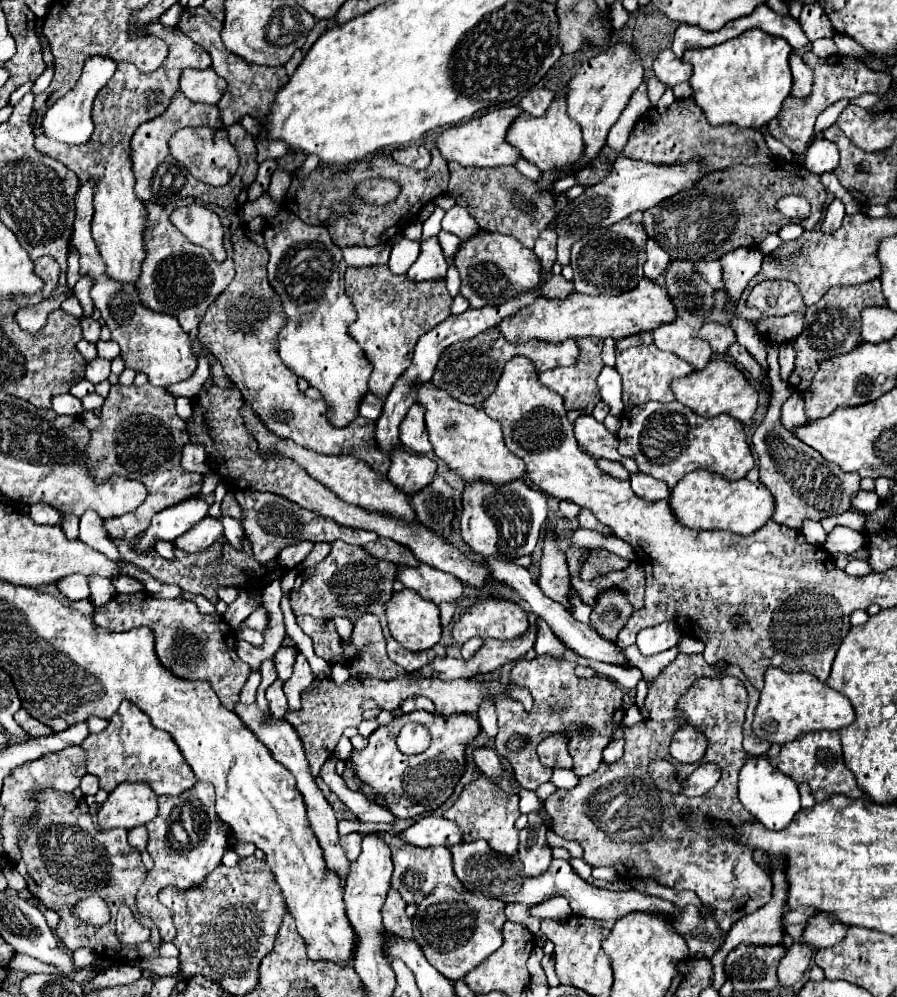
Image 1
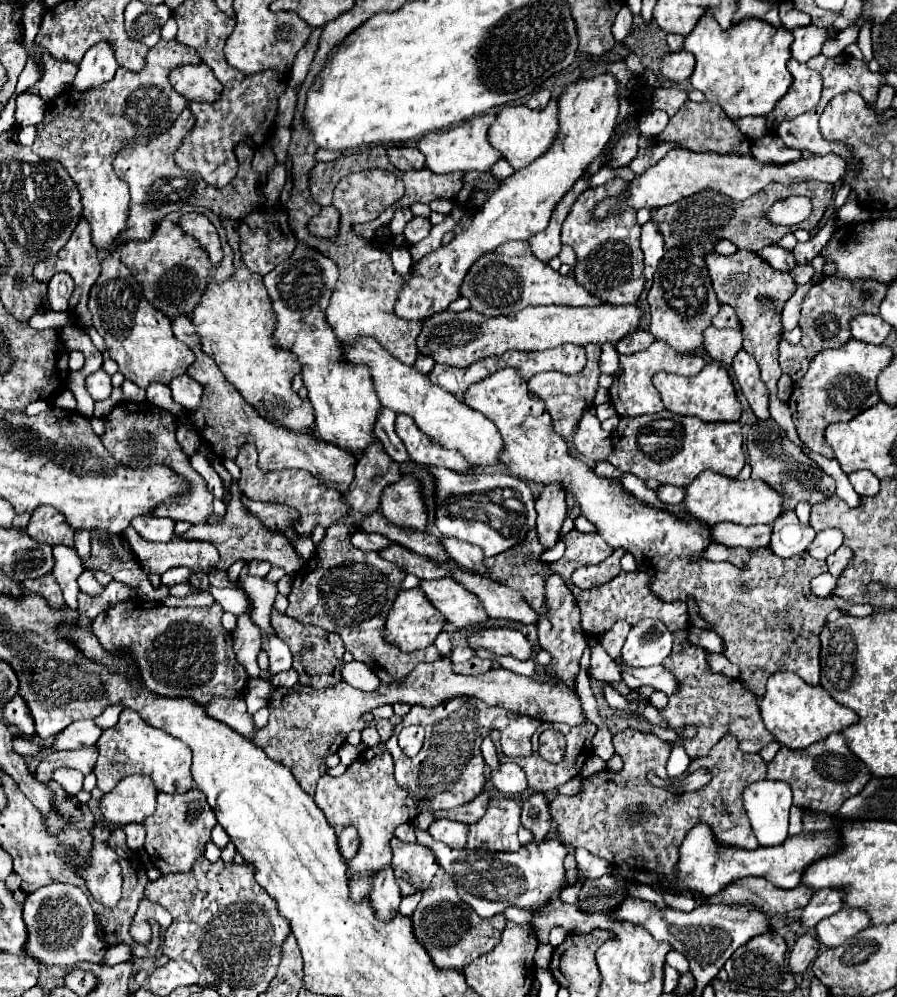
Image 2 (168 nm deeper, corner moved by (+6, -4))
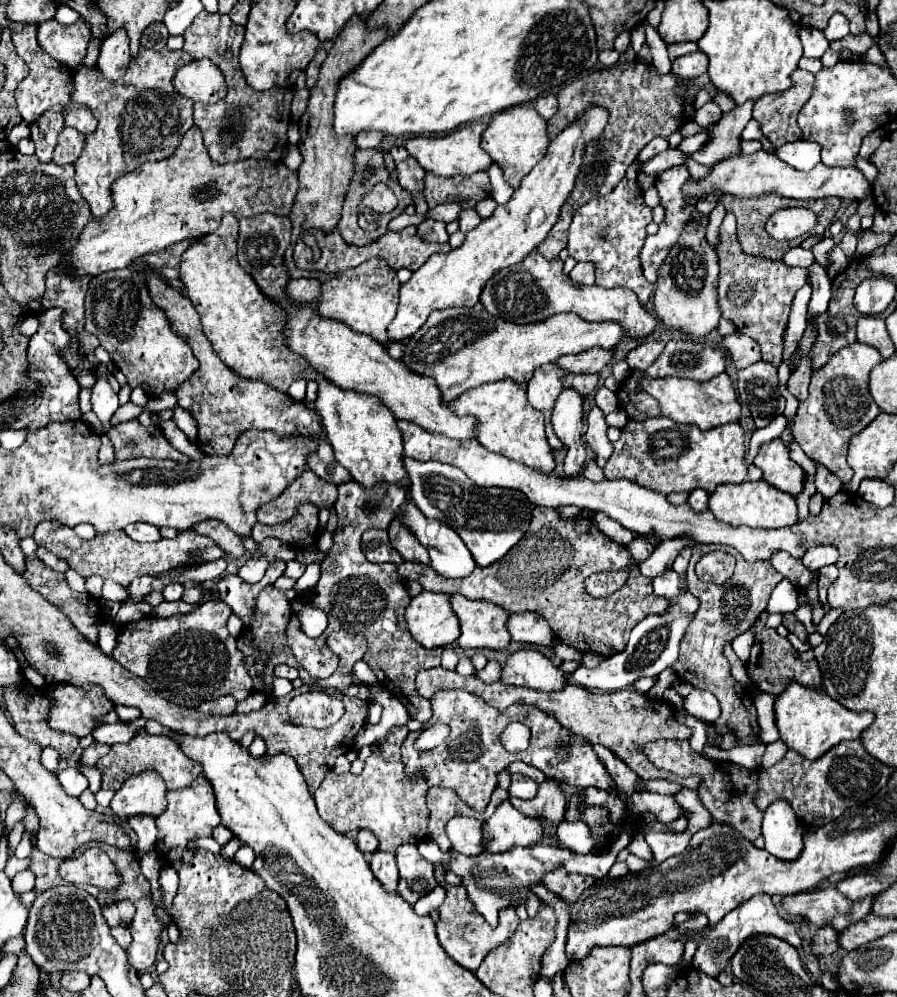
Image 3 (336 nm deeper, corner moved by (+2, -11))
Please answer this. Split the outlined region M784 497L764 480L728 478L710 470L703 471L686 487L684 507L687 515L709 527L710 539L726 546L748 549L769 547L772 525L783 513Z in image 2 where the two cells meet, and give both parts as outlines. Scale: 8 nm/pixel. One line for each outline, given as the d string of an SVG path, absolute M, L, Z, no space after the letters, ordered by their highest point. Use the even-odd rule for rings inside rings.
M710 470L703 471L686 487L684 507L687 515L707 526L730 522L742 526L773 525L783 513L784 497L764 480L728 478Z
M720 522L709 527L710 539L726 546L742 546L748 549L769 547L772 525L742 526Z

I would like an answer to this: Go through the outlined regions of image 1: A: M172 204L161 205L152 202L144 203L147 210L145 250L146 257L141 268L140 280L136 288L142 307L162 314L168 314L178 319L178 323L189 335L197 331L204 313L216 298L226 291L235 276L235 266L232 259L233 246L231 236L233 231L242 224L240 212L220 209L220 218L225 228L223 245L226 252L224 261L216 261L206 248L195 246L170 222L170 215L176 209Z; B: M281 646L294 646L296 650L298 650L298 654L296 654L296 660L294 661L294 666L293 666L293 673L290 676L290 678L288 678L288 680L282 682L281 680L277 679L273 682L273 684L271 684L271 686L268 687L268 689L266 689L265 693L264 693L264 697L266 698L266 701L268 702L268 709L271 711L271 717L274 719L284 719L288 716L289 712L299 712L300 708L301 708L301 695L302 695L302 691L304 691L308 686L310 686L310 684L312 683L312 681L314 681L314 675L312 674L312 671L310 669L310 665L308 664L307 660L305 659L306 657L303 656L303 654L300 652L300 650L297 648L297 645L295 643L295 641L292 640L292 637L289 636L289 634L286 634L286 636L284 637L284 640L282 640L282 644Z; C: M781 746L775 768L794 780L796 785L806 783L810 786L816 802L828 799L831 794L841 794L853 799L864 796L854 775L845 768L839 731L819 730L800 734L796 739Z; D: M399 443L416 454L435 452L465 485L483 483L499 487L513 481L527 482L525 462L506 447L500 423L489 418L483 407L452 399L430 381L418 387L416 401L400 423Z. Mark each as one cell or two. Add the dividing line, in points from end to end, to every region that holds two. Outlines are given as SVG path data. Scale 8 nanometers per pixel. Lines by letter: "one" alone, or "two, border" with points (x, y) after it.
A: one
B: two, border (283, 682), (282, 690), (289, 711)
C: one
D: two, border (416, 401), (424, 408), (425, 427), (433, 450)

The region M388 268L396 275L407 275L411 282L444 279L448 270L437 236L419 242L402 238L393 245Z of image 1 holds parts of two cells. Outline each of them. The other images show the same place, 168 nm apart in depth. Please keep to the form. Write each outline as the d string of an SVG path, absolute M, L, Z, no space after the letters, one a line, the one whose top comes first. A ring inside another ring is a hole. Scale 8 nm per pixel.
M431 236L421 239L419 256L406 271L406 275L414 283L439 280L444 279L448 267L437 236Z
M404 237L394 244L387 262L390 271L396 275L406 275L406 271L419 256L420 244L421 241L408 241Z

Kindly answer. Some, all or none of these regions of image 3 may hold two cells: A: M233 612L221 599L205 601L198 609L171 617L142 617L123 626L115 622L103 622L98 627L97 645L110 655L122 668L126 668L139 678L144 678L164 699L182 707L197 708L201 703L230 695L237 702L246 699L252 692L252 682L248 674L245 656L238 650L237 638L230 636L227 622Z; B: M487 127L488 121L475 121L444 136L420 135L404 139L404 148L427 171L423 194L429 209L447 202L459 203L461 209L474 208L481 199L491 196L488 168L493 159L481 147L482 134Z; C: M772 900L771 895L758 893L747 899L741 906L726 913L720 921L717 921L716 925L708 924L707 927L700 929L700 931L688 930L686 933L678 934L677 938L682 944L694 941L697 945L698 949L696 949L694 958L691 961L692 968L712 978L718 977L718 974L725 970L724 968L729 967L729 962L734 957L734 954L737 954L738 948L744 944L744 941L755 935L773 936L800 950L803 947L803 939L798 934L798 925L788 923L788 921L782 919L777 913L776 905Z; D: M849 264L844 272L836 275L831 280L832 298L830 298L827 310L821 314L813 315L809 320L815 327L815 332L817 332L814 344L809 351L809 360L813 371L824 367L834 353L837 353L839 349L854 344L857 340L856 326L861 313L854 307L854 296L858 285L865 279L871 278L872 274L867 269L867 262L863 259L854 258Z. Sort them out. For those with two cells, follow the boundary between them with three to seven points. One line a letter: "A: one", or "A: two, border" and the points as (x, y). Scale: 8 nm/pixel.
A: two, border (119, 627), (115, 637), (115, 645), (111, 651), (112, 656)
B: two, border (427, 172), (429, 171), (439, 176), (471, 175), (478, 171), (487, 172)
C: one
D: one

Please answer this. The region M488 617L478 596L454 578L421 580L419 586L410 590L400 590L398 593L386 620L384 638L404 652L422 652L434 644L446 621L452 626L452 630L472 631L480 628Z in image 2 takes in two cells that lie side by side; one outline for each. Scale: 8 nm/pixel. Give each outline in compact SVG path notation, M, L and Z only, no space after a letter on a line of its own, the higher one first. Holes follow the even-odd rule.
M452 577L421 580L419 586L431 604L446 617L452 630L476 630L488 620L489 616L478 596Z
M416 586L410 590L400 590L396 600L392 603L392 609L386 620L384 638L404 652L422 652L434 644L438 634L443 631L445 622L446 617L431 604L421 586Z

